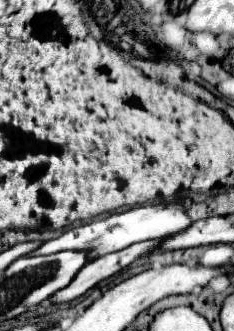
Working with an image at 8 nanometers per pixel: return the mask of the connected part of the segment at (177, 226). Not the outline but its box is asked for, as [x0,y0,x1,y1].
[27,204,191,258]

